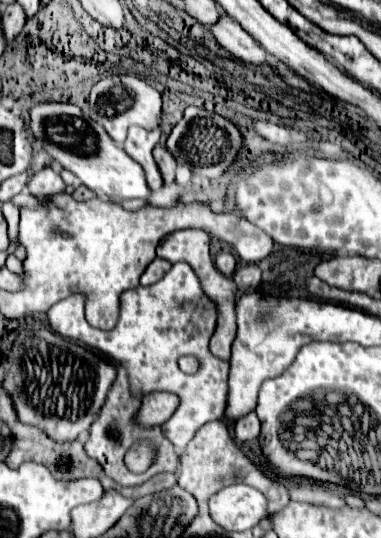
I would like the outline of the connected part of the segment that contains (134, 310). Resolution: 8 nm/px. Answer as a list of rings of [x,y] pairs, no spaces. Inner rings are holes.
[[[176,262],[172,264],[172,268],[164,274],[162,280],[158,280],[152,286],[138,286],[134,290],[126,290],[120,296],[120,318],[116,322],[116,326],[108,332],[98,330],[98,328],[90,328],[84,320],[84,310],[82,310],[82,302],[84,296],[82,294],[72,294],[68,298],[64,298],[62,302],[54,304],[54,308],[48,310],[48,320],[50,326],[56,334],[64,336],[64,338],[76,338],[92,348],[98,348],[100,352],[108,354],[110,358],[114,358],[118,364],[124,364],[128,368],[128,376],[132,380],[132,392],[154,392],[154,390],[168,390],[180,396],[180,406],[174,412],[174,416],[164,422],[164,434],[166,438],[170,438],[170,442],[176,448],[184,448],[194,434],[198,432],[198,428],[202,428],[206,422],[222,419],[226,406],[226,398],[228,391],[228,374],[229,362],[221,361],[221,359],[213,356],[209,351],[209,340],[216,328],[216,304],[208,300],[208,296],[204,296],[198,276],[192,272],[192,268],[184,262]],[[184,354],[194,354],[201,367],[198,374],[190,376],[190,374],[182,374],[180,368],[176,366],[176,360]]]

